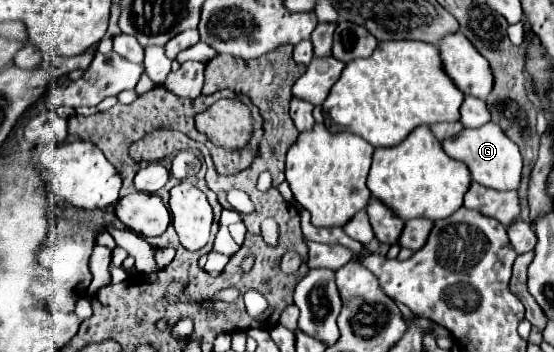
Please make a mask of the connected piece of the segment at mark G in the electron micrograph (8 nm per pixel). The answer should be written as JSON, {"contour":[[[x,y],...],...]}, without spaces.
{"contour":[[[489,121],[479,129],[463,129],[459,135],[445,139],[443,149],[449,157],[463,161],[469,167],[473,181],[477,181],[485,187],[491,187],[491,189],[499,189],[499,191],[519,189],[521,169],[523,169],[523,159],[521,159],[519,147],[495,123]]]}

